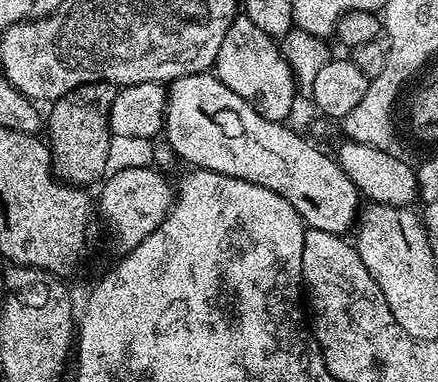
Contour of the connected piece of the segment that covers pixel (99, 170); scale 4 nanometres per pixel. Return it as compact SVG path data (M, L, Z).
M96 81L95 83L83 83L67 95L63 95L59 100L52 102L50 113L47 113L47 144L53 158L53 172L56 180L64 181L66 185L78 187L89 187L92 181L100 182L106 176L109 165L109 141L111 134L109 131L109 112L111 103L115 103L115 95L118 86L106 81Z

